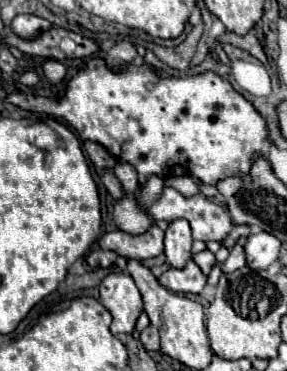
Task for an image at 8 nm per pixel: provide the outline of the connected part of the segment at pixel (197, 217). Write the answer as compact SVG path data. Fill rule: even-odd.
M165 187L161 197L151 203L149 213L155 221L163 219L167 223L175 219L187 219L193 229L193 239L199 241L217 241L221 243L223 237L233 229L231 215L217 203L209 201L205 195L183 197L177 189Z

